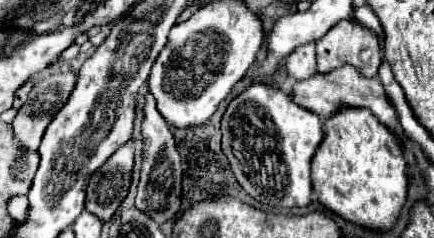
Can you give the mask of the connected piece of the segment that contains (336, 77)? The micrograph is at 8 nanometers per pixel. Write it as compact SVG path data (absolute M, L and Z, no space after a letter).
M343 65L343 67L337 67L335 71L331 73L315 73L311 75L309 79L301 79L301 81L295 81L293 87L291 87L291 99L317 113L321 119L327 119L337 107L341 105L351 105L351 107L367 107L373 111L373 115L383 123L387 125L395 135L401 135L401 125L397 123L397 115L393 111L393 107L389 105L387 101L387 95L385 95L385 89L383 85L377 81L377 79L367 79L363 77L353 65Z

